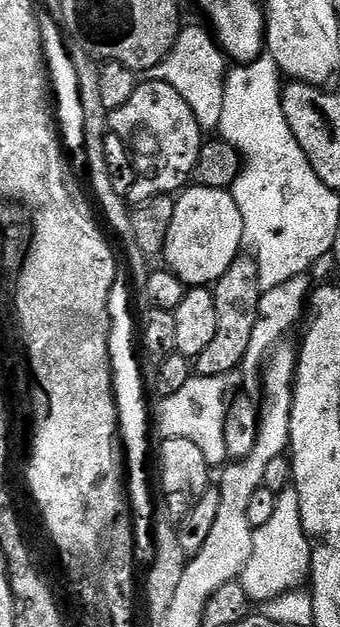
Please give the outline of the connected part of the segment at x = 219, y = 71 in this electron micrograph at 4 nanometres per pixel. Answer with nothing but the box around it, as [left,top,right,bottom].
[147,26,229,134]

